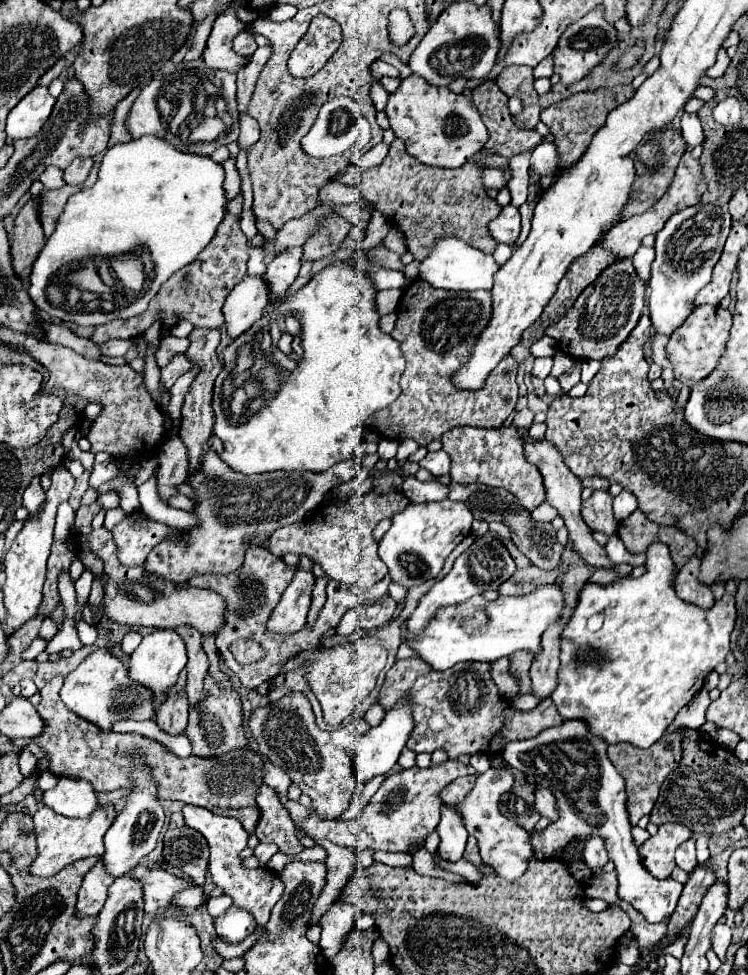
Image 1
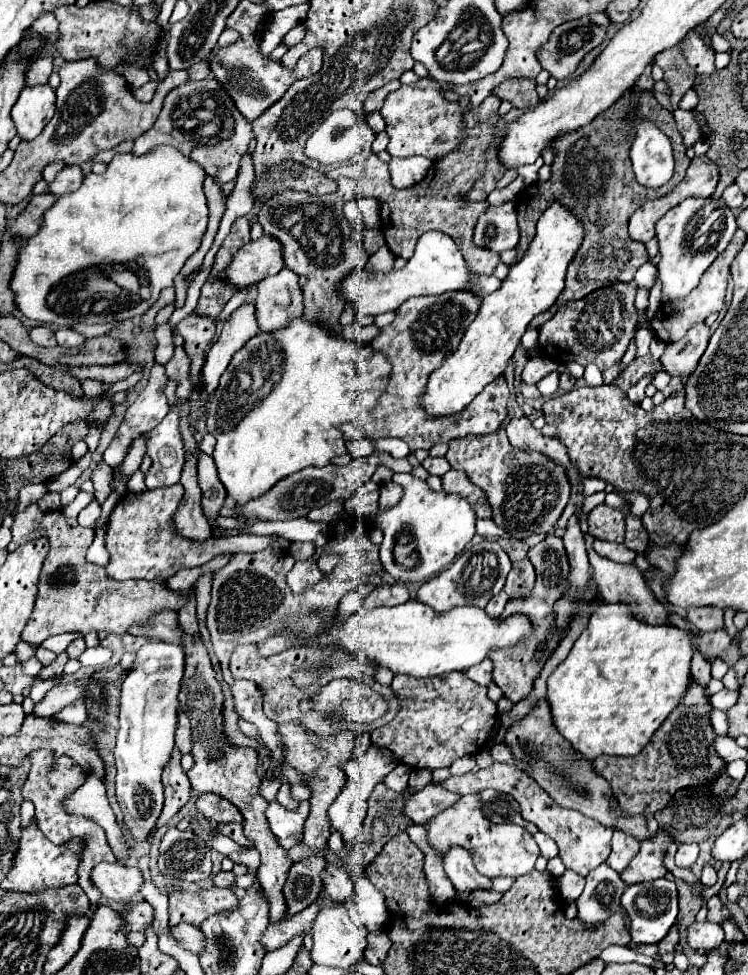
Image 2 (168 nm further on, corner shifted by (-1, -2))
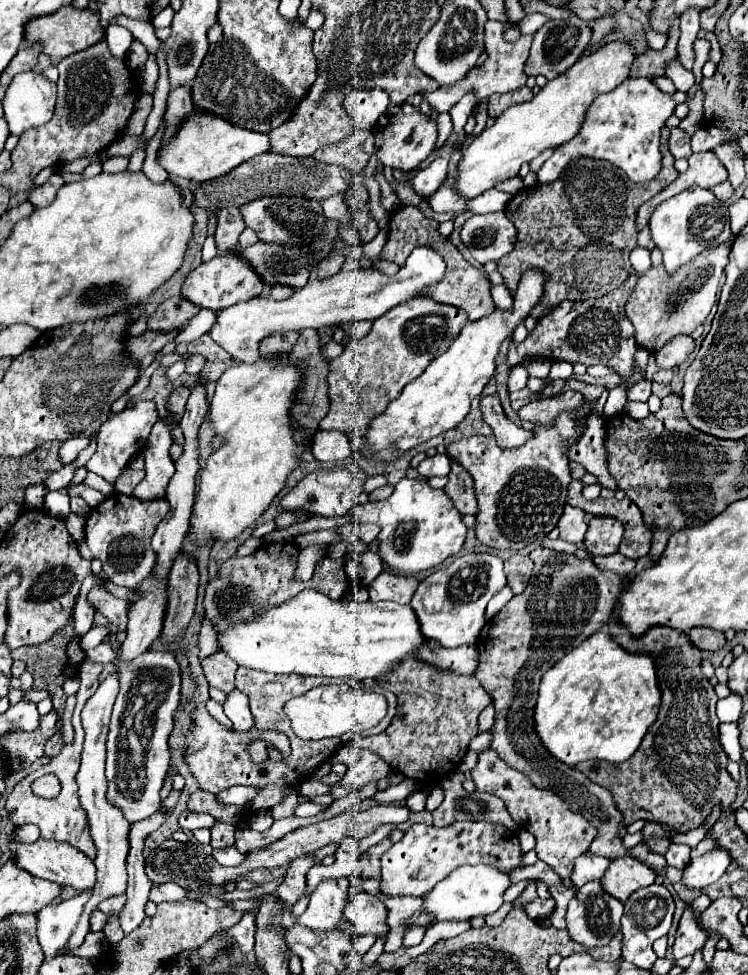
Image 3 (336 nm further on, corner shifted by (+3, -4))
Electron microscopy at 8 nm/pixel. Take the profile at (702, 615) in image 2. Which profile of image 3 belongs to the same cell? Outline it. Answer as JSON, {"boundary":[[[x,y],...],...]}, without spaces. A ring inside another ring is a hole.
{"boundary":[[[691,629],[691,643],[701,651],[719,651],[727,641],[723,633],[713,633],[713,629]]]}

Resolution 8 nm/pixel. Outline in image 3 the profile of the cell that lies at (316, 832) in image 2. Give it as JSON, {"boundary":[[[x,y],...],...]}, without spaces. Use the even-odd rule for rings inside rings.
{"boundary":[[[301,855],[295,861],[291,861],[283,885],[275,891],[275,895],[287,907],[291,907],[301,895],[305,895],[305,873],[309,871],[311,865],[315,865],[315,861],[311,857],[307,857],[307,855]]]}

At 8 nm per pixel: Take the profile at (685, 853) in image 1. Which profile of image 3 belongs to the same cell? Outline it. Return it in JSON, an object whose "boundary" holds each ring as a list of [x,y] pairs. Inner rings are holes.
{"boundary":[[[669,845],[665,859],[669,867],[677,867],[677,869],[685,869],[685,865],[689,863],[689,845]]]}

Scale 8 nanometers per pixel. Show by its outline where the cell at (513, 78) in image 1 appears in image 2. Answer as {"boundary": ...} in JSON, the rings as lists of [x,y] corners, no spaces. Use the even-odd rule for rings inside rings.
{"boundary":[[[521,77],[521,79],[507,79],[501,85],[497,85],[493,89],[493,93],[499,99],[511,101],[513,107],[529,109],[529,107],[535,107],[539,103],[539,95],[537,95],[535,87],[537,87],[535,79],[525,79],[525,77]]]}

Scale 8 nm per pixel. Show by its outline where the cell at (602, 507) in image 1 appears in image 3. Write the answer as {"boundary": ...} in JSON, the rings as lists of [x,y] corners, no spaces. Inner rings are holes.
{"boundary":[[[591,517],[589,529],[585,533],[583,545],[589,555],[613,555],[621,543],[621,523],[613,521],[613,517]]]}

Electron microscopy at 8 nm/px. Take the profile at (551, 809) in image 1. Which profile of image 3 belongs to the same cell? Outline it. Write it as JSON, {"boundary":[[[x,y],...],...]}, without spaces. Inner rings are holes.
{"boundary":[[[493,749],[481,751],[477,765],[471,769],[471,777],[477,785],[477,791],[493,793],[499,799],[503,799],[513,821],[535,837],[537,857],[547,865],[551,865],[559,877],[569,877],[573,871],[573,861],[581,853],[589,851],[589,845],[597,835],[597,831],[589,825],[589,821],[581,813],[573,813],[569,809],[569,803],[555,791],[535,787],[527,775],[509,767]]]}

